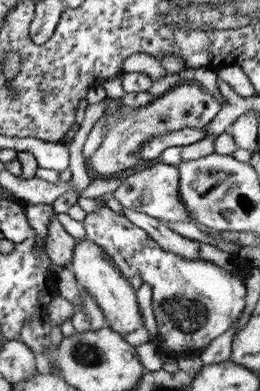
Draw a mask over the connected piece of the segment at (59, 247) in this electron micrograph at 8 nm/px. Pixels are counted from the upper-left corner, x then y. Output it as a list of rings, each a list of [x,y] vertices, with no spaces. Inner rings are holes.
[[[56,213],[52,214],[48,220],[47,234],[44,240],[44,252],[50,261],[57,266],[68,267],[74,244],[75,239],[62,228],[56,219]]]

